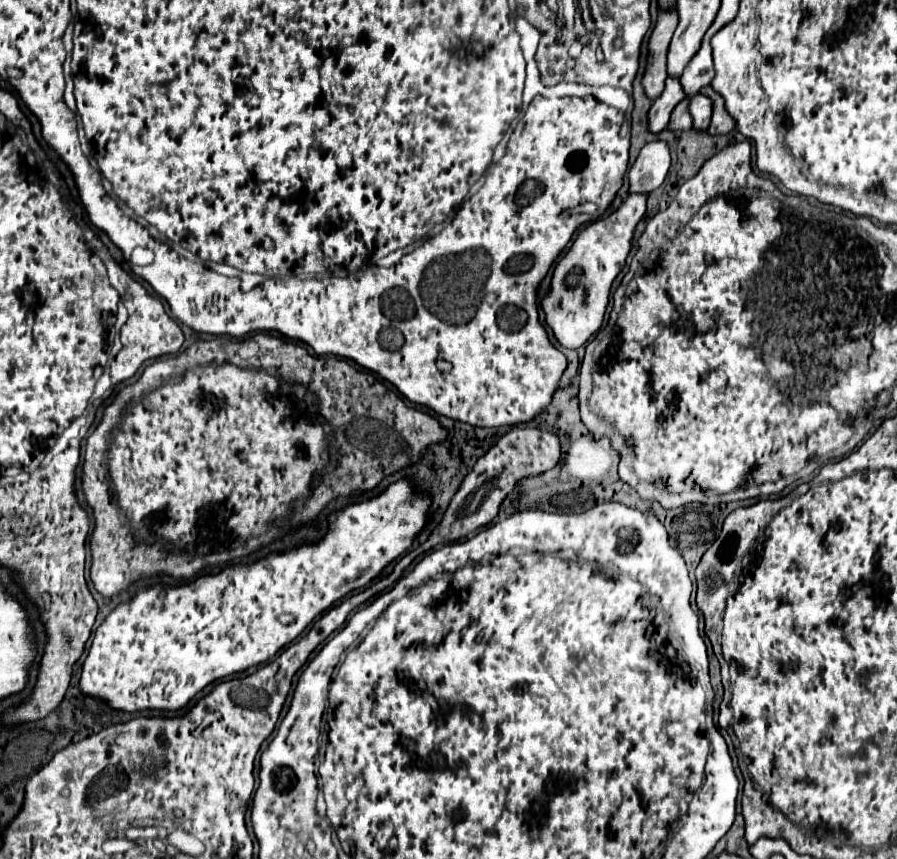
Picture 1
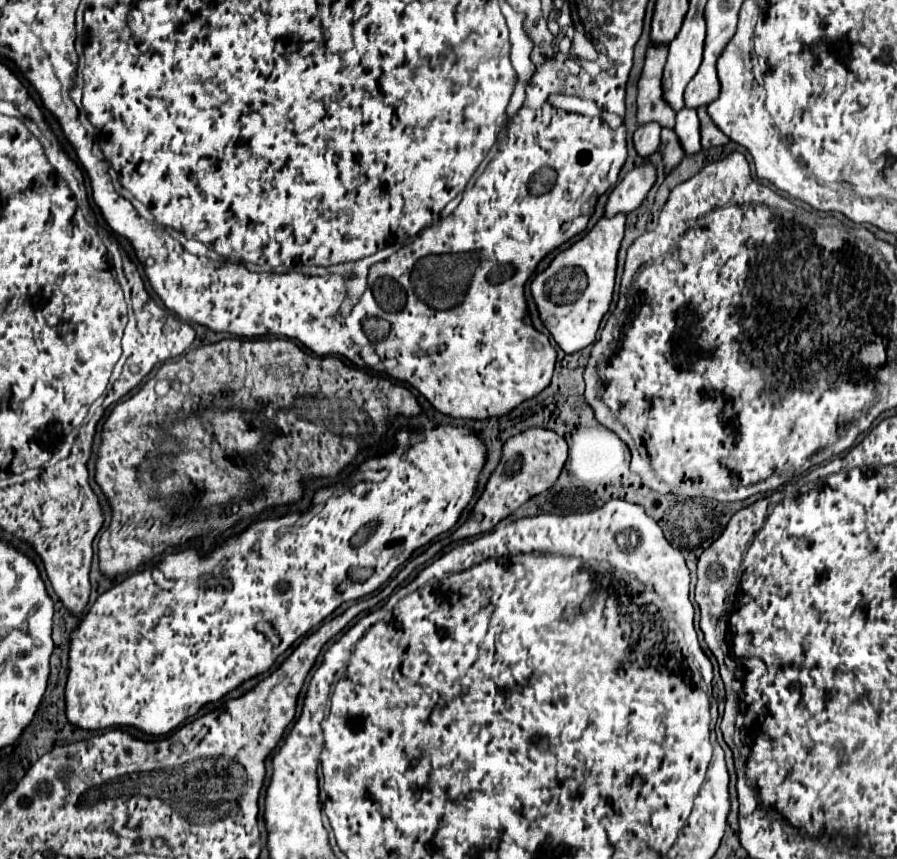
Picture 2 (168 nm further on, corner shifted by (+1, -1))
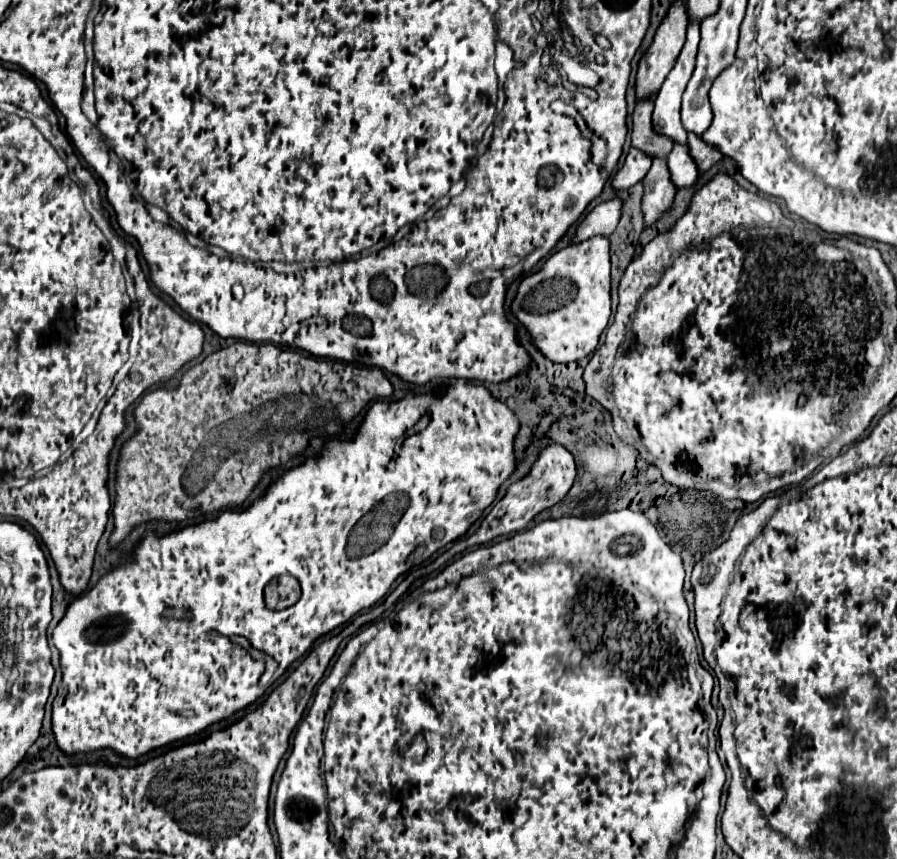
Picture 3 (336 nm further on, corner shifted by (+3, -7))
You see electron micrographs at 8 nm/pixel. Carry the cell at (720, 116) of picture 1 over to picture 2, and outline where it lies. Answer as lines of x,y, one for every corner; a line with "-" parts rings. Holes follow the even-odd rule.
706,107
698,109
698,119
700,119
700,135
702,135
704,149
720,147
730,141
722,131
718,131
718,127
714,127
714,123
710,123
710,117
706,115

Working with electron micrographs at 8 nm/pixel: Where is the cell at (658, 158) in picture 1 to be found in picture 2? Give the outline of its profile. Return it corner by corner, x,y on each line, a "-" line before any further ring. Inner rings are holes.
652,163
634,167
610,193
604,215
614,217
618,213
628,215
630,211
634,211
648,195
650,187
654,185
654,179
656,179
656,167

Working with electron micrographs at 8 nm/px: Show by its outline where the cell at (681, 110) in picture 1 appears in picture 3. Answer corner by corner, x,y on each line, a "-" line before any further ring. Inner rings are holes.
652,161
652,167
644,177
642,211
644,211
646,225
654,223
664,211
668,211
668,207
672,205
674,193
676,193
676,187
670,179
666,161

